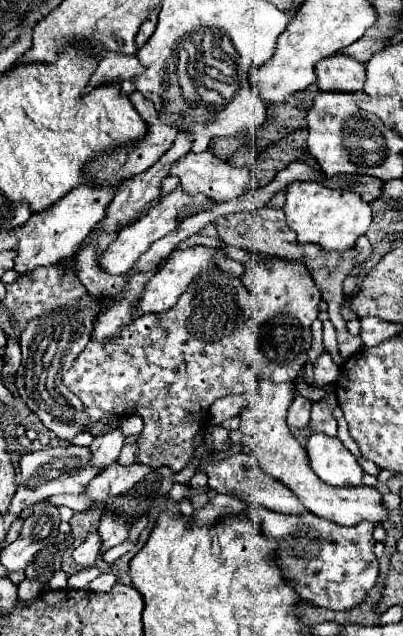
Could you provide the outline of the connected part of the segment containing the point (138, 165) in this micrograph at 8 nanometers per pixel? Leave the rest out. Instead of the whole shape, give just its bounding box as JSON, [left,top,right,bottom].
[89,90,179,186]

